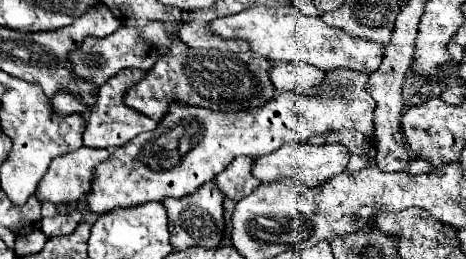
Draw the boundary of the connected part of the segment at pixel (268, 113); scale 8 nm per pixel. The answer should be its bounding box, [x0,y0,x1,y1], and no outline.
[84,70,376,214]

